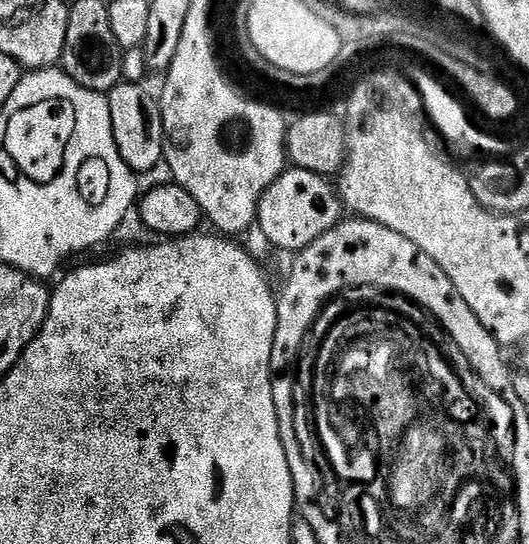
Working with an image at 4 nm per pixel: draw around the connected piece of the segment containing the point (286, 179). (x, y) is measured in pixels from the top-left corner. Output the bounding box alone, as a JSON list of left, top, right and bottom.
[256,168,343,252]

